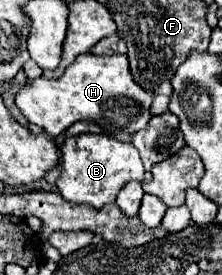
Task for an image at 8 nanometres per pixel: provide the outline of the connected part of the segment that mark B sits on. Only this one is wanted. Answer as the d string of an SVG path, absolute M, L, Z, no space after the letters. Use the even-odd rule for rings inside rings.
M79 134L73 138L65 138L61 146L61 176L57 178L57 190L61 196L73 204L89 204L93 208L103 208L105 204L113 204L119 190L131 180L143 180L143 164L137 154L137 148L129 142L121 142L113 136L105 134Z

